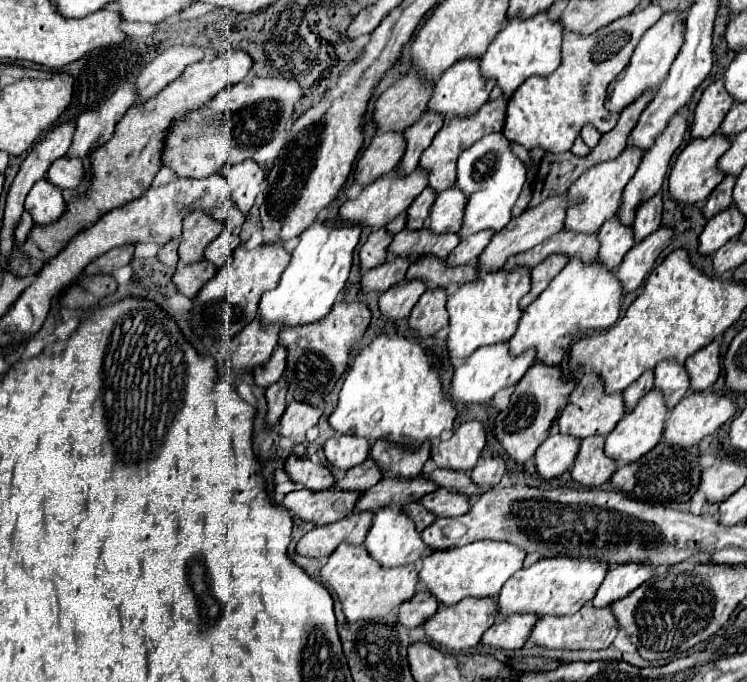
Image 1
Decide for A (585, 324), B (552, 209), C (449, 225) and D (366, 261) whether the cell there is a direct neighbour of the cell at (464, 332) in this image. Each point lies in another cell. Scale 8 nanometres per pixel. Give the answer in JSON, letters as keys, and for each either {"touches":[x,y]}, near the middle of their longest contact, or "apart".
{"A":{"touches":[517,326]},"B":{"touches":[490,271]},"C":"apart","D":"apart"}

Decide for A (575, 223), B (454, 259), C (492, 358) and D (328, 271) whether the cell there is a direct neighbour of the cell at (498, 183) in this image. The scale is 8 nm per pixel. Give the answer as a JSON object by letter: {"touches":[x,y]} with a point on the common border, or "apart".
{"A":"apart","B":{"touches":[477,231]},"C":"apart","D":"apart"}

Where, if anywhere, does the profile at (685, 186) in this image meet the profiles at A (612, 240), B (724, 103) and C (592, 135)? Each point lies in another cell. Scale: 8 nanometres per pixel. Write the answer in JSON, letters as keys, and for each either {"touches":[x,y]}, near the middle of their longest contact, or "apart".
{"A":"apart","B":{"touches":[704,137]},"C":"apart"}

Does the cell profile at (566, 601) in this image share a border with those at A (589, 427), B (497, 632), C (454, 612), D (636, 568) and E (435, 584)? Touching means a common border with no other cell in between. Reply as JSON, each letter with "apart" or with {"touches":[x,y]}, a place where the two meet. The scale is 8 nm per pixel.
{"A":"apart","B":{"touches":[520,614]},"C":{"touches":[498,607]},"D":{"touches":[599,586]},"E":{"touches":[507,580]}}

